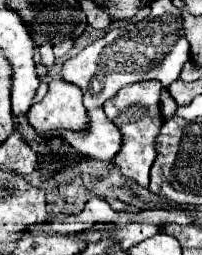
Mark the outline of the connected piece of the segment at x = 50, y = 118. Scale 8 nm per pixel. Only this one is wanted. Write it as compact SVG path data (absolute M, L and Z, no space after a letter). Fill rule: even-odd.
M51 80L49 92L45 98L31 106L27 112L29 124L41 134L49 138L49 146L57 150L57 128L69 130L83 130L87 126L85 106L81 102L81 88L65 82L65 80ZM55 138L55 140L51 140Z

